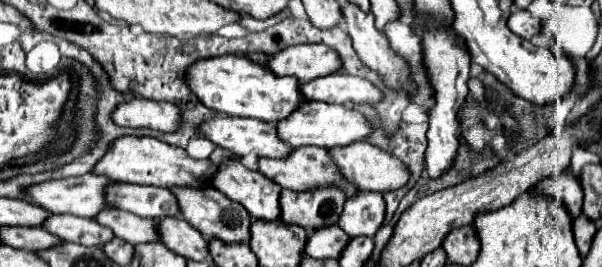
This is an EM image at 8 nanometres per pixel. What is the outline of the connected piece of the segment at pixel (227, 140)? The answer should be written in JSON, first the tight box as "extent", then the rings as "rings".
{"extent":[202,115,294,159],"rings":[[[216,115],[214,119],[210,119],[208,123],[204,123],[202,127],[206,139],[210,139],[214,145],[224,147],[228,151],[232,151],[234,155],[248,155],[248,153],[256,153],[258,157],[274,157],[274,159],[286,159],[294,149],[290,145],[286,145],[278,133],[276,133],[276,125],[274,123],[266,123],[260,119],[244,119],[244,117],[230,117],[230,115]]]}

